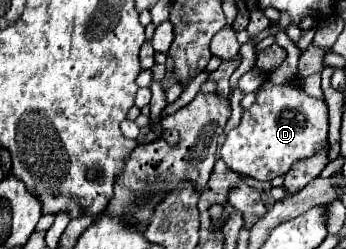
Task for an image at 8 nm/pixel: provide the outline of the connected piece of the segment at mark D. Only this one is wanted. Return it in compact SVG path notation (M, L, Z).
M266 80L262 84L260 94L258 94L256 102L252 104L250 112L246 110L246 114L242 114L240 126L226 136L226 142L220 148L220 158L234 172L240 172L244 176L252 176L258 180L272 180L280 174L286 174L296 160L316 154L326 142L328 142L328 108L326 108L326 102L308 96L304 90L298 88L296 82L278 86L278 84L272 84L270 80Z

